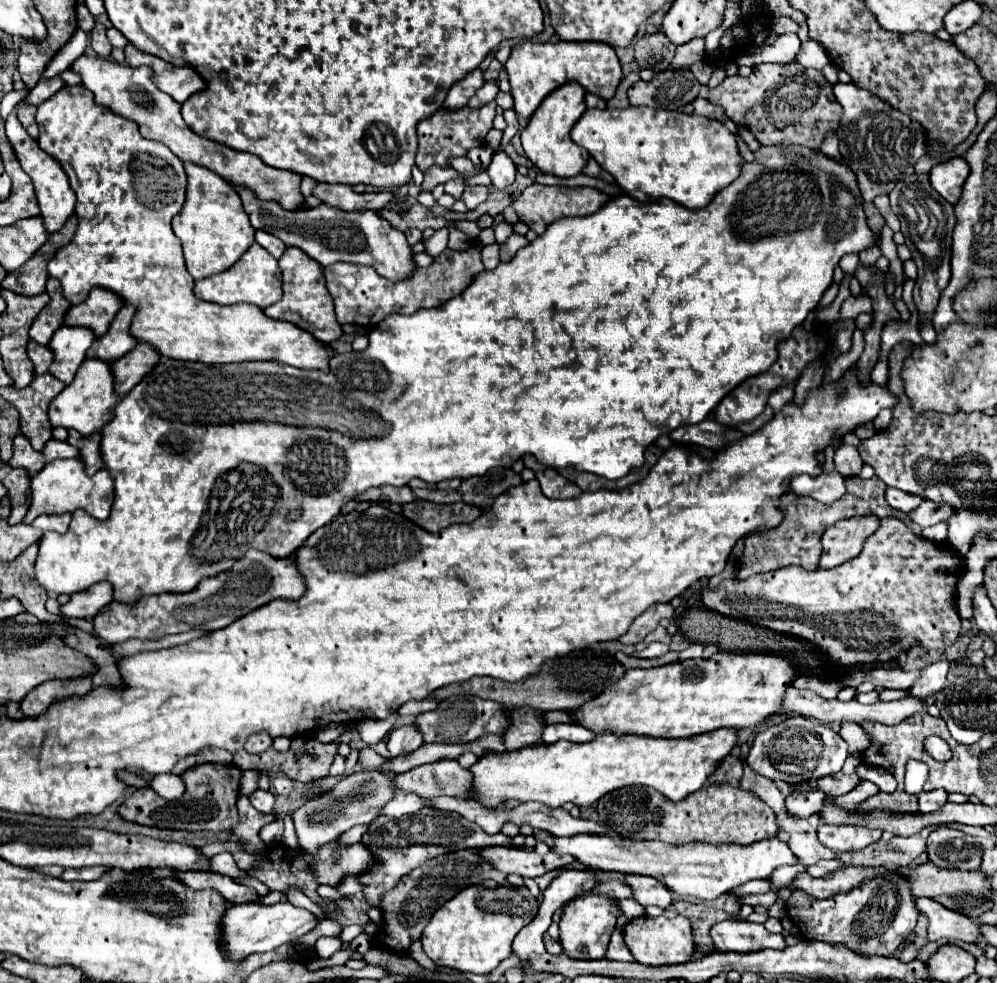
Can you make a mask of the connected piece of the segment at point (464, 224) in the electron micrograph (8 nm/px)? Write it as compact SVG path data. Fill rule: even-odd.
M460 220L455 222L455 228L461 228L469 237L475 239L481 232L476 221Z

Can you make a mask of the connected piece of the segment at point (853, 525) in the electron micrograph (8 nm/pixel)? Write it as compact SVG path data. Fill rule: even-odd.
M857 516L857 518L841 520L831 528L827 528L821 538L823 556L819 566L827 570L859 556L863 542L877 530L877 526L879 526L877 518Z

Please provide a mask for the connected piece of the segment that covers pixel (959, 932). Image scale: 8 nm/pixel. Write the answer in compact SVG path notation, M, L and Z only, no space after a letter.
M917 898L915 908L919 910L919 914L925 914L929 920L929 926L927 926L929 942L939 942L939 940L975 942L981 936L979 926L971 922L971 918L957 914L953 910L947 910L931 898Z

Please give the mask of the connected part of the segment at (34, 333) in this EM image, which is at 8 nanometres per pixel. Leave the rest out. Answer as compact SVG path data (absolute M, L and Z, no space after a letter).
M49 278L47 292L51 294L51 302L41 310L41 314L35 318L35 322L29 330L31 340L35 340L39 344L47 344L51 340L55 330L59 330L63 326L65 312L71 308L71 304L61 294L63 288L59 286L57 278Z

